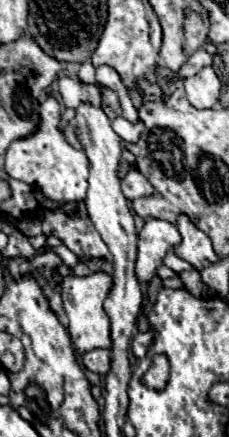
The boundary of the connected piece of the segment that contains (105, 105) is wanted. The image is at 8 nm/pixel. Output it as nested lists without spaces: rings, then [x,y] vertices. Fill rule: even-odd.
[[[96,84],[96,86],[98,86],[100,92],[102,92],[102,110],[106,112],[106,116],[108,116],[110,120],[114,120],[116,116],[122,114],[122,108],[120,108],[120,102],[118,102],[116,92],[110,90],[110,88],[106,88],[106,86],[100,86],[100,84]]]

